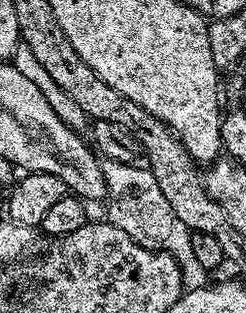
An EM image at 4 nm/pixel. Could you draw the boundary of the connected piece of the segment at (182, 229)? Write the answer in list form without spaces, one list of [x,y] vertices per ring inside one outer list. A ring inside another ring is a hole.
[[[104,162],[103,176],[107,186],[107,199],[111,208],[106,218],[117,229],[129,233],[133,241],[137,241],[150,251],[164,251],[177,261],[183,274],[183,286],[206,287],[209,283],[209,273],[201,269],[197,257],[193,257],[191,230],[169,209],[169,201],[165,201],[165,193],[161,193],[161,185],[157,185],[157,177],[146,166],[137,167],[130,163]]]

